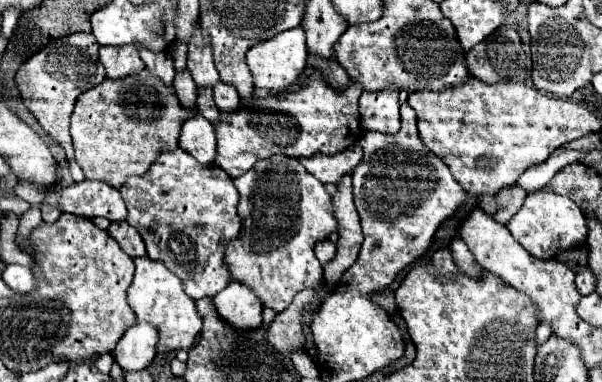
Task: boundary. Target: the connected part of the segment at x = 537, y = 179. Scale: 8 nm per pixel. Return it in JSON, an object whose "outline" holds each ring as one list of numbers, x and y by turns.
{"outline":[[556,150,554,154,550,154,550,158,548,158,546,162,536,164,536,166,530,166,530,168,518,178,518,182,514,182,514,186,516,186,516,188,522,188,522,190,526,190,526,192,540,190,542,186,546,186,546,184,554,178,554,174,556,174,560,168,564,168,564,166,568,166,568,164,572,164,572,162,580,162,580,152,574,152,574,150,564,150,564,152,560,152,560,150]]}

